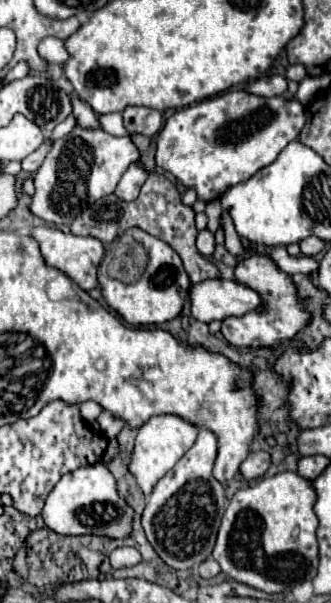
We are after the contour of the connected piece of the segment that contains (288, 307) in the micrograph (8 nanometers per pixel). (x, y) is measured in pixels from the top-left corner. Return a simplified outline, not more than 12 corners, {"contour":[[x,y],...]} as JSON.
{"contour":[[246,257],[236,281],[268,311],[224,319],[234,347],[272,347],[310,315],[296,287],[268,257]]}

